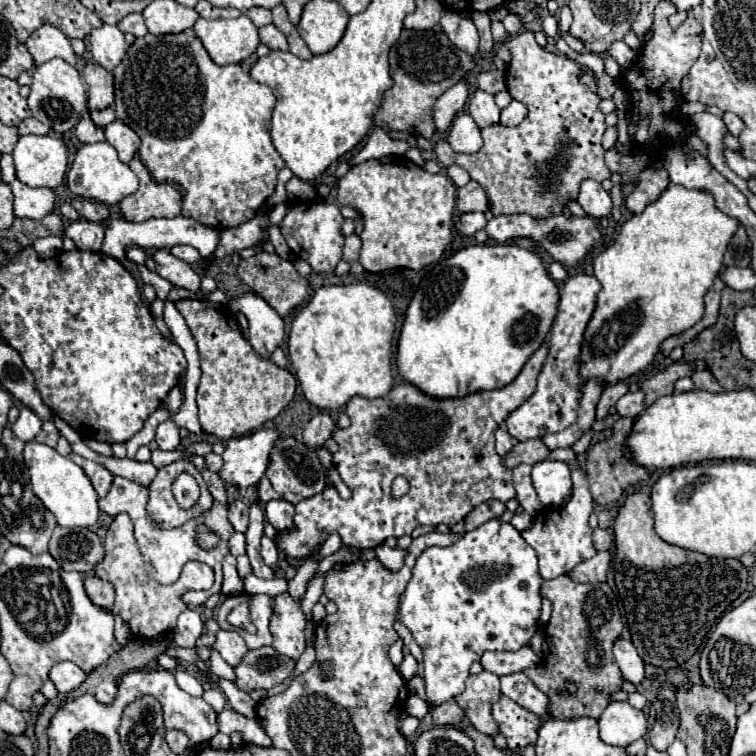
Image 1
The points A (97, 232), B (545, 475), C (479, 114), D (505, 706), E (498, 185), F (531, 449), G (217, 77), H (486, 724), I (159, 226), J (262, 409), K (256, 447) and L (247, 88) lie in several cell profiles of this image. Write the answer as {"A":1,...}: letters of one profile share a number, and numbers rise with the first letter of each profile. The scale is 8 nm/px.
{"A":1,"B":2,"C":3,"D":4,"E":5,"F":6,"G":7,"H":8,"I":9,"J":10,"K":11,"L":7}

